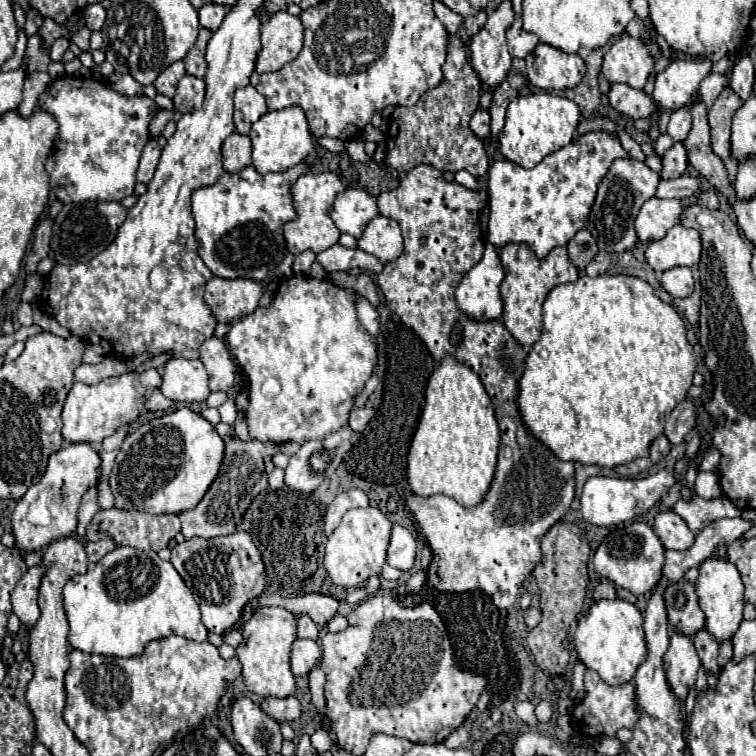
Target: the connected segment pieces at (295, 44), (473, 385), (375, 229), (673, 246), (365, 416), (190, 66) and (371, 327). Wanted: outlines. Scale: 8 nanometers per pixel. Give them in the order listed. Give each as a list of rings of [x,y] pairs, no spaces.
[[[278,11],[262,23],[260,33],[262,51],[256,61],[256,71],[260,75],[282,69],[302,51],[304,27],[300,17],[294,17],[286,11]]]
[[[446,355],[442,363],[438,365],[438,369],[428,379],[424,411],[422,411],[418,429],[412,437],[412,443],[410,443],[410,451],[408,451],[410,489],[422,497],[442,493],[446,497],[452,497],[464,507],[478,505],[494,477],[498,445],[500,445],[500,431],[498,431],[498,423],[494,417],[494,405],[488,393],[484,391],[480,377],[466,363],[460,363],[456,357]]]
[[[378,215],[366,225],[364,235],[358,239],[358,249],[378,257],[382,263],[396,261],[402,253],[400,225],[388,217]]]
[[[674,225],[666,237],[652,241],[646,245],[646,261],[648,265],[662,273],[672,267],[694,267],[700,261],[700,233],[696,229],[686,229],[682,225]]]
[[[362,407],[362,409],[354,409],[350,413],[350,419],[348,419],[348,425],[352,427],[352,431],[356,433],[362,433],[364,427],[368,425],[368,421],[374,417],[374,409],[370,407]]]
[[[200,29],[194,47],[192,47],[192,49],[188,51],[188,55],[184,57],[184,65],[186,65],[186,73],[188,73],[188,75],[202,77],[202,75],[206,73],[204,51],[206,51],[206,43],[208,43],[210,35],[212,35],[212,31],[208,31],[208,29]]]
[[[358,297],[356,299],[356,311],[358,311],[358,319],[360,319],[360,323],[366,327],[366,331],[374,337],[376,333],[378,333],[378,321],[380,321],[380,317],[378,317],[378,311],[370,305],[370,301],[368,299],[364,299],[364,297]]]

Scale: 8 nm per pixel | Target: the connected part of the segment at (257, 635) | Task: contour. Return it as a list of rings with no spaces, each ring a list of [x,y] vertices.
[[[260,607],[250,621],[242,625],[244,643],[236,649],[242,665],[246,687],[260,697],[288,697],[296,691],[294,675],[290,671],[290,649],[296,641],[296,617],[284,607]]]

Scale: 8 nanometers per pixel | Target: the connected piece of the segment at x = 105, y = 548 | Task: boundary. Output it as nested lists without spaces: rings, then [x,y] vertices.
[[[100,539],[96,543],[86,543],[86,553],[88,553],[88,559],[90,563],[96,563],[100,561],[108,551],[112,551],[116,545],[112,539]]]

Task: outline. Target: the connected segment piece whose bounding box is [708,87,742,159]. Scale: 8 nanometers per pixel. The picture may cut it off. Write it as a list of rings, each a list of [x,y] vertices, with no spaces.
[[[724,87],[720,97],[714,101],[714,105],[708,111],[710,133],[712,133],[712,151],[720,159],[730,157],[730,125],[732,125],[734,113],[740,107],[742,107],[742,99],[730,87]]]

